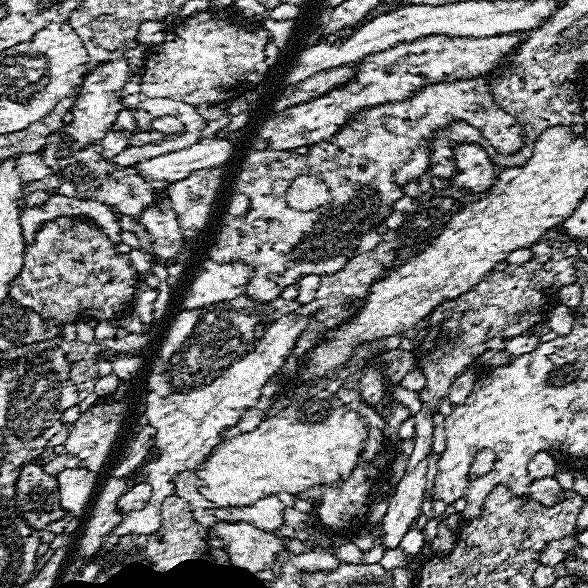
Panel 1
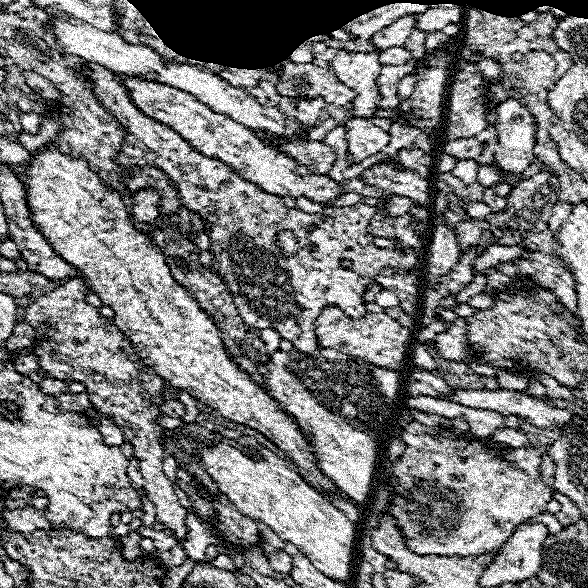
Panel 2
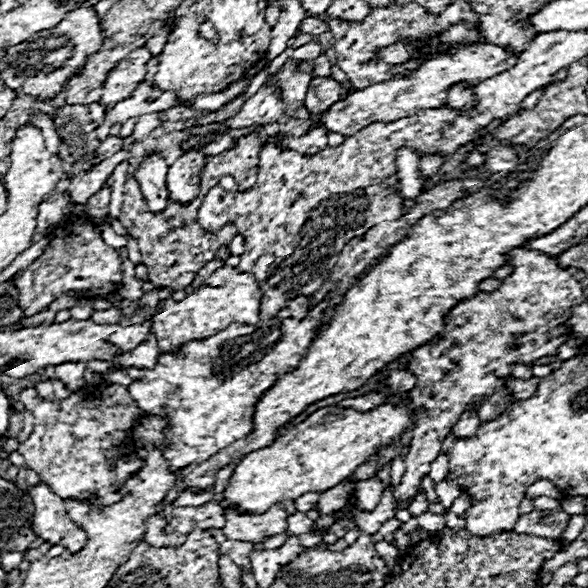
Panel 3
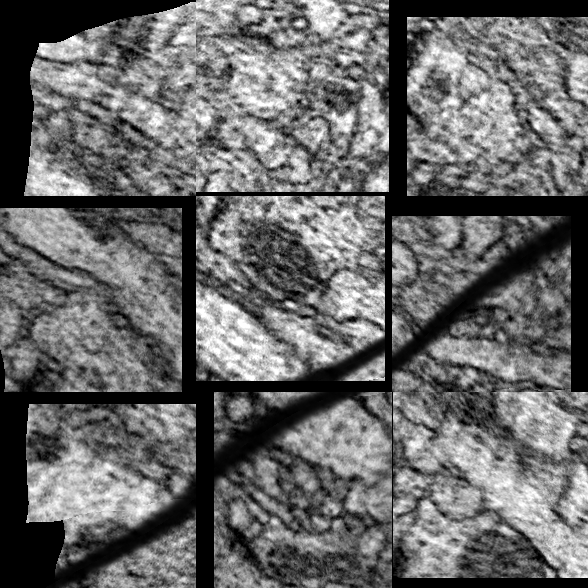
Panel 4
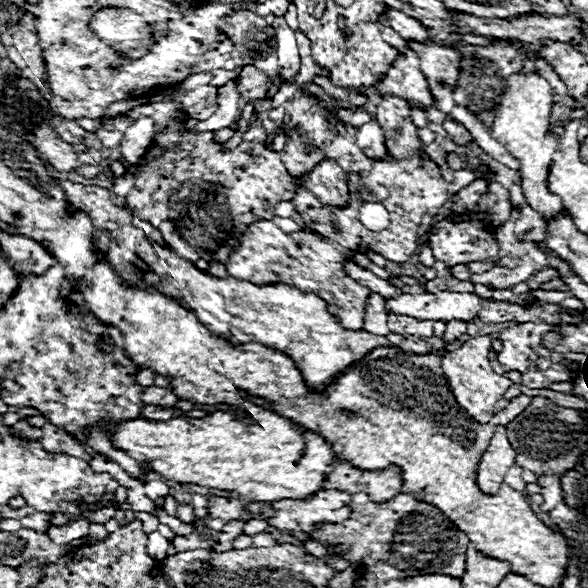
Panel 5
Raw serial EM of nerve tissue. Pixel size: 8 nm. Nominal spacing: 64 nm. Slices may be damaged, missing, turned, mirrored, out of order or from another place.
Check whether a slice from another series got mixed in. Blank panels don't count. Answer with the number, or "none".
none

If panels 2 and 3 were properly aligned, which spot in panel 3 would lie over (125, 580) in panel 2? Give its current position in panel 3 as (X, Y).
(439, 571)

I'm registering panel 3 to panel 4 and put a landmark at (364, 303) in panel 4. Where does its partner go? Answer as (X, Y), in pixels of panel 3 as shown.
(228, 306)

